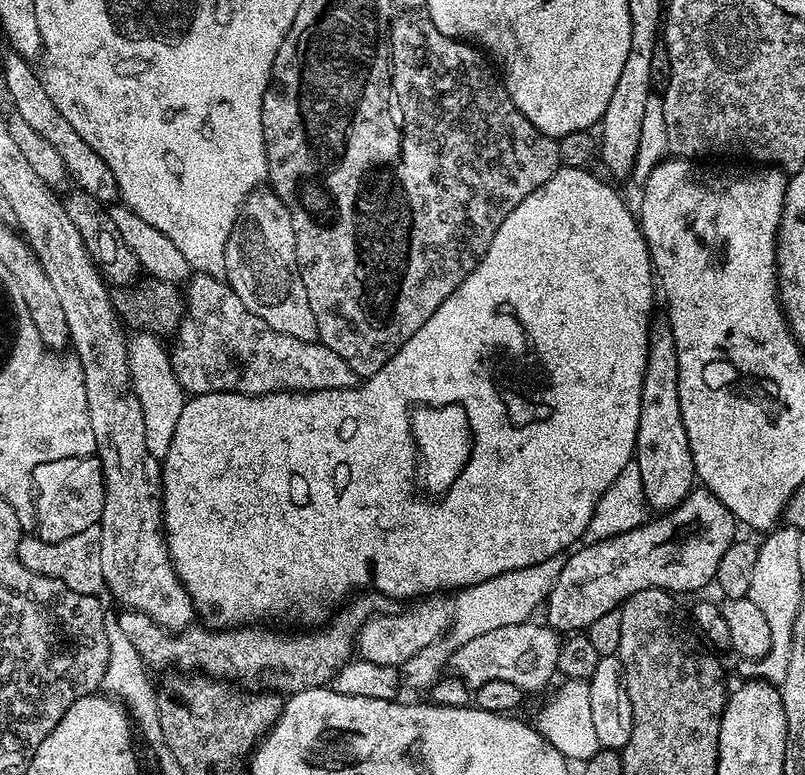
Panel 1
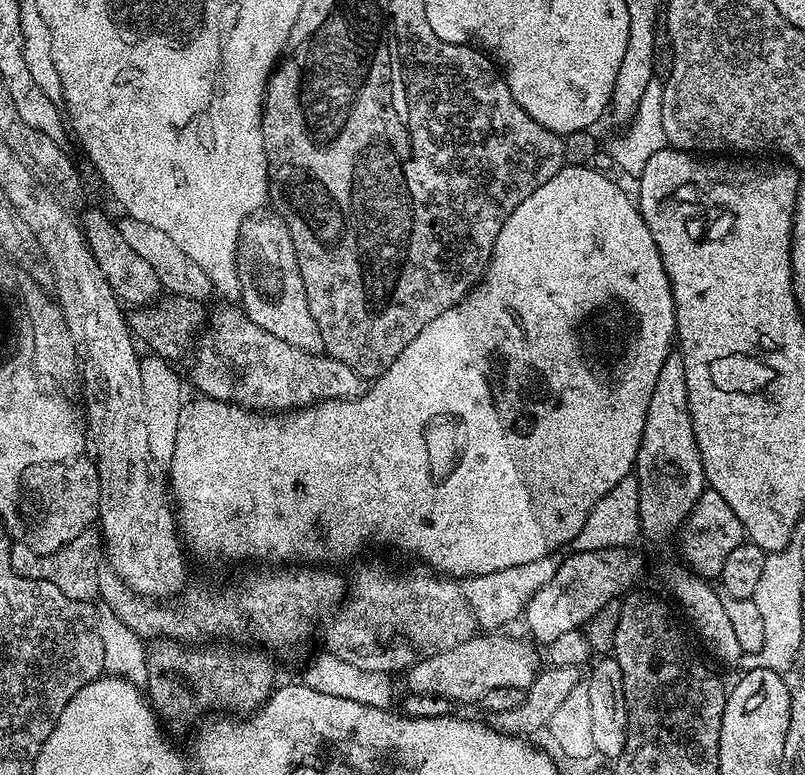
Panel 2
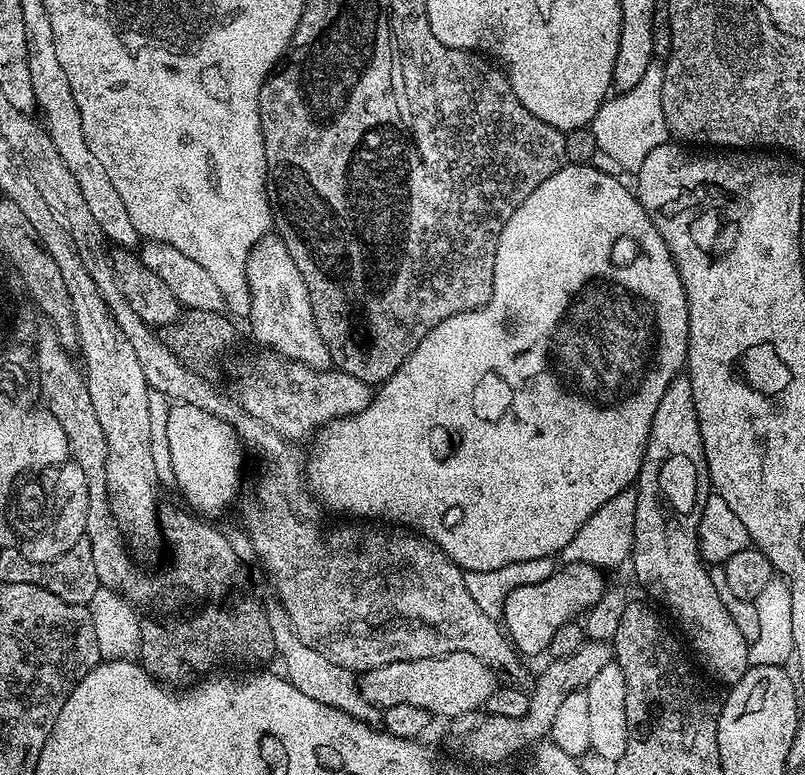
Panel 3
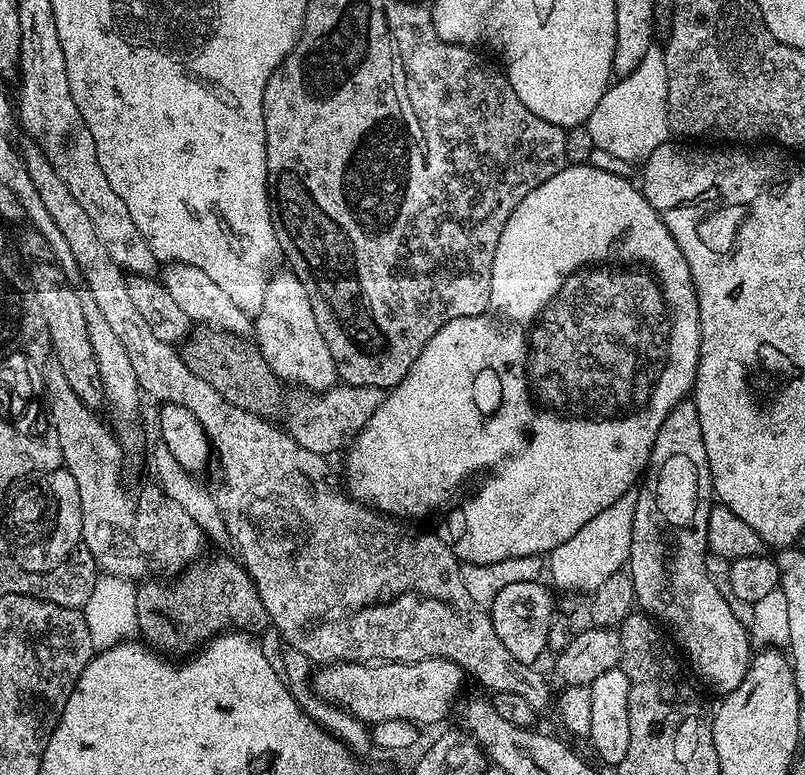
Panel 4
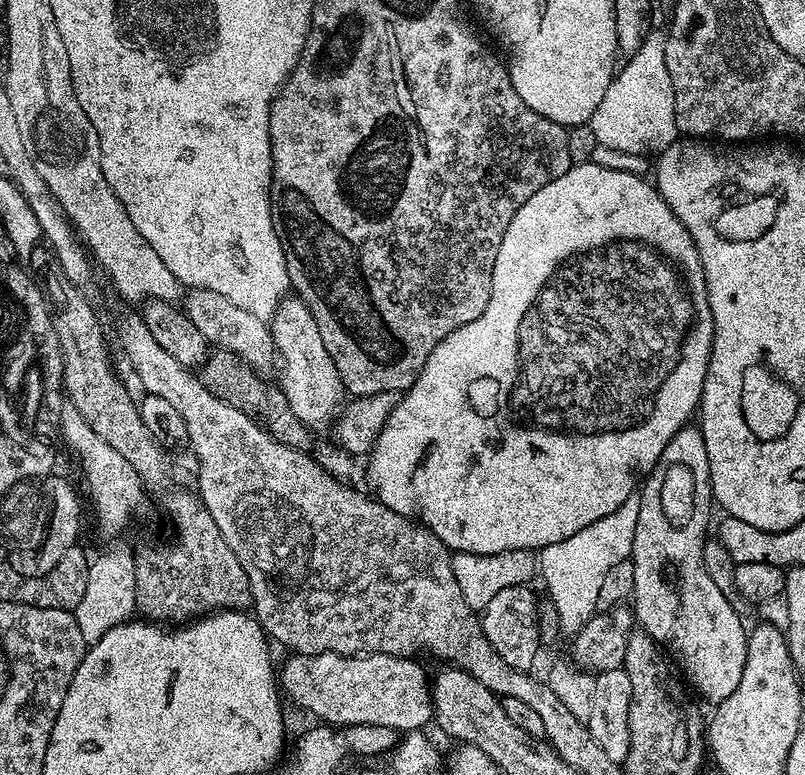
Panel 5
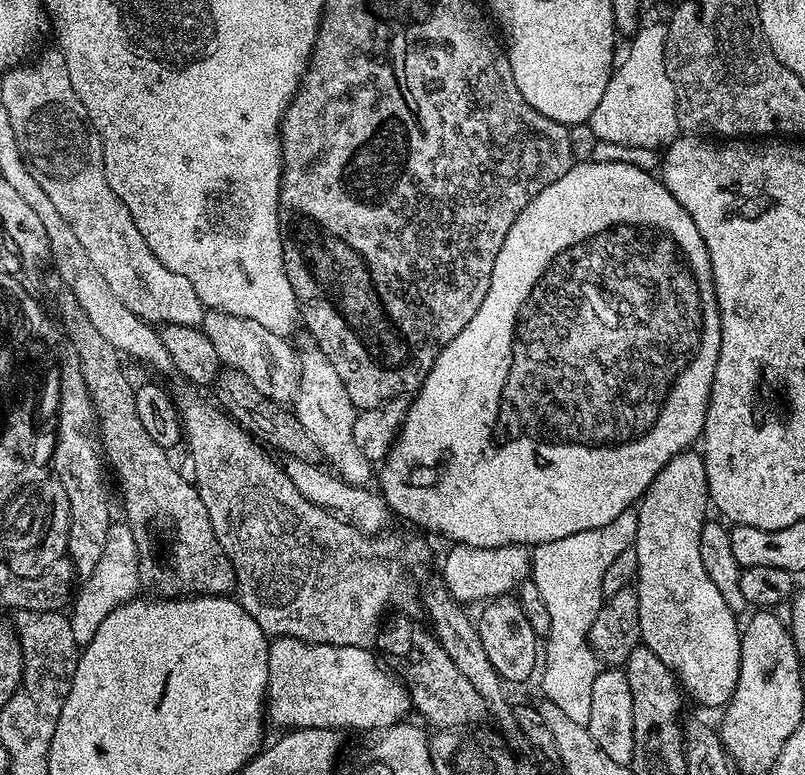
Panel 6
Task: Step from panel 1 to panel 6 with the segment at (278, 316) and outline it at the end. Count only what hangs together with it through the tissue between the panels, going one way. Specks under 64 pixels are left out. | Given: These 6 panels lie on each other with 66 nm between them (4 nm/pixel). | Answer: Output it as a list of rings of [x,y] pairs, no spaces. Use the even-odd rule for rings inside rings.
[[[307,334],[298,336],[294,340],[300,358],[300,385],[294,401],[298,422],[302,422],[306,434],[310,434],[310,439],[318,446],[321,457],[325,461],[329,460],[327,463],[335,475],[347,484],[371,485],[374,480],[373,461],[368,460],[354,443],[354,422],[358,410],[350,402],[350,394],[346,394],[346,386],[342,386],[342,378],[338,378],[330,358],[322,354],[314,338]]]

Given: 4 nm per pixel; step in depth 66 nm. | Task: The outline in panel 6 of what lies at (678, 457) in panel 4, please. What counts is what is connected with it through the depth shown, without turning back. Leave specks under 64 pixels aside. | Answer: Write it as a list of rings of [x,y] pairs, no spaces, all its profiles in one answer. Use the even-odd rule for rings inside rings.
[[[696,450],[679,452],[674,458],[670,458],[670,462],[666,462],[666,466],[662,466],[662,470],[656,475],[654,482],[650,482],[650,486],[644,491],[644,495],[639,501],[638,511],[636,512],[636,543],[634,545],[638,554],[638,570],[636,571],[634,587],[638,594],[638,622],[640,623],[641,645],[654,650],[654,654],[658,654],[658,658],[662,658],[662,662],[676,675],[681,689],[687,695],[689,692],[704,708],[717,708],[717,710],[720,710],[732,701],[732,695],[738,686],[740,633],[742,628],[739,623],[736,625],[736,620],[738,620],[737,613],[732,612],[730,606],[726,606],[726,598],[722,598],[718,586],[714,586],[714,582],[710,582],[710,574],[706,574],[706,566],[702,566],[702,546],[700,545],[700,539],[702,538],[702,526],[706,522],[707,517],[704,515],[707,512],[710,512],[710,501],[708,498],[708,479],[706,478],[704,457]]]

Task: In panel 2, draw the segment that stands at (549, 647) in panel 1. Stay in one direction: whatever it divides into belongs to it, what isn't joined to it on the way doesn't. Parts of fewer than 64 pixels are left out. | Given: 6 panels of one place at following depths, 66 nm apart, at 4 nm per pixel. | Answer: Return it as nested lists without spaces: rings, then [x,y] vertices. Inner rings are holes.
[[[477,634],[453,649],[413,664],[406,672],[407,691],[439,697],[456,705],[483,701],[484,695],[494,690],[494,686],[528,689],[542,668],[541,653],[540,656],[536,653],[537,645],[531,639],[519,640],[516,636],[504,635],[508,634]]]

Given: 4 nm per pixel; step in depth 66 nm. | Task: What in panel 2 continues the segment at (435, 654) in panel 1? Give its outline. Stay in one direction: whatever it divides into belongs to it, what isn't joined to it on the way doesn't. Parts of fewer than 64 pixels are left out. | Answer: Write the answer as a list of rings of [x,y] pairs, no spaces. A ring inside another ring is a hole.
[[[553,554],[535,562],[525,562],[523,566],[510,566],[510,570],[494,570],[494,574],[467,577],[462,587],[477,625],[484,630],[504,630],[511,620],[519,621],[530,598],[534,598],[550,578],[554,578],[560,561],[561,557]]]

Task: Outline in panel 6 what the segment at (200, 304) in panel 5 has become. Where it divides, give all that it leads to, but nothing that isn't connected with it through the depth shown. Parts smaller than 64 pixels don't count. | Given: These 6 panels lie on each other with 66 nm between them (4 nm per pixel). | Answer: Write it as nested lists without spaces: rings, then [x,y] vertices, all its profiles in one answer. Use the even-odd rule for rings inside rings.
[[[215,310],[205,311],[202,331],[206,334],[206,338],[210,338],[214,350],[218,350],[221,365],[250,378],[250,383],[254,386],[254,390],[258,390],[258,394],[270,398],[276,404],[287,405],[295,401],[296,391],[300,385],[300,358],[291,339],[274,334],[274,330],[266,330],[266,326],[261,326],[258,322],[250,322],[250,318],[238,318],[229,312]]]

